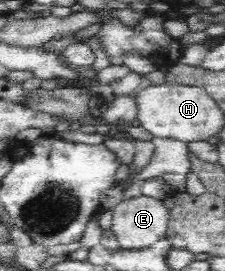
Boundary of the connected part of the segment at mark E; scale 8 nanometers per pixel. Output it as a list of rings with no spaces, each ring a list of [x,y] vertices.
[[[140,195],[112,208],[110,230],[123,250],[141,251],[166,238],[169,211],[161,200]]]

